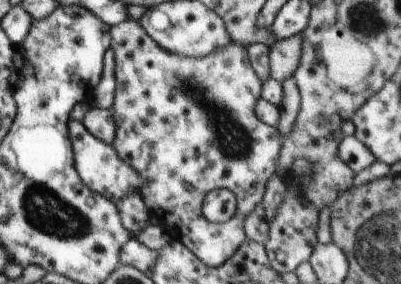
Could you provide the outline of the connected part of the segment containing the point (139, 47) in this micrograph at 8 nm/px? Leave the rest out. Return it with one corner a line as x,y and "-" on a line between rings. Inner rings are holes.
126,20
120,24
111,26
111,41
110,50
115,54
115,79
116,90
115,97
110,108
114,122
115,122
115,139
113,140
113,148
117,151
118,156
121,157
126,164
129,164
132,168
137,169
140,174
141,187
139,190
140,196
146,203
147,209
154,218
158,219
158,222
163,229
169,234
170,238
178,239
188,250
191,250
199,259
204,261
209,267
217,267
221,264
228,262
230,258
240,250
240,246
247,240
245,233
245,218
257,207
257,204
262,202
263,196
266,192
266,187
277,170
277,162
281,155
283,138
278,132
276,127
268,126
264,124
255,113
255,104
257,100
261,98
261,90
263,82
256,75
252,64
248,59
248,51
245,45
232,42
220,51
214,51
212,54
205,56
204,58
192,58
182,56
176,53
168,52
163,49
161,45
157,43
142,28
142,25
138,21
-
215,188
228,188
231,190
237,198
237,209
233,217
223,223
213,223
204,218
202,214
202,204
204,202
204,196

